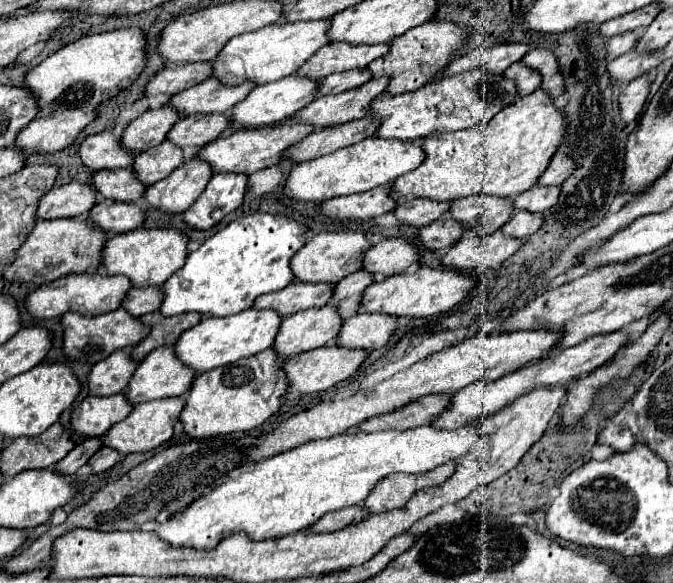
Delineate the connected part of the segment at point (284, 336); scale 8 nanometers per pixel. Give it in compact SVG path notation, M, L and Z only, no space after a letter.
M329 304L323 308L291 314L281 320L281 326L273 342L273 350L281 358L287 358L305 350L331 344L341 328L341 322L343 320L337 312L331 310Z

